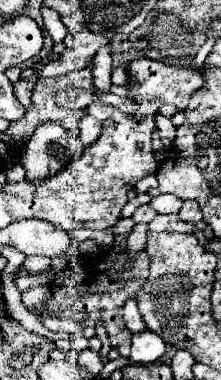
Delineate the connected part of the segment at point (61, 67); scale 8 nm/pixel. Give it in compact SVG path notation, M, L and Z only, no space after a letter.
M62 17L62 21L68 29L68 47L56 61L52 61L52 65L42 67L38 71L38 77L58 77L74 69L84 69L92 61L94 53L108 43L106 35L92 33L74 23L70 17Z

